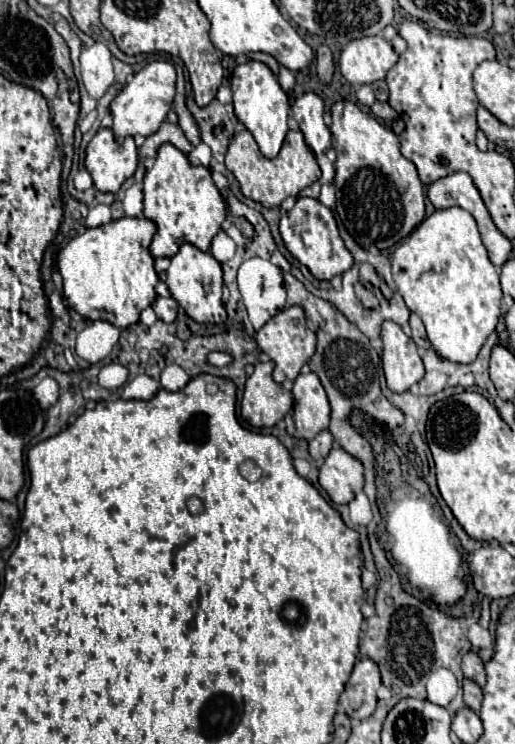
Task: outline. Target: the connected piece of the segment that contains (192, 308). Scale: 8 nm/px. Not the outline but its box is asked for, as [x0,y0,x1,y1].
[165,243,227,323]

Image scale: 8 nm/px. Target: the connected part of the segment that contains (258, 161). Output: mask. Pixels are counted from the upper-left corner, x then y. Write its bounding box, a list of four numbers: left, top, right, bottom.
[225,131,321,209]

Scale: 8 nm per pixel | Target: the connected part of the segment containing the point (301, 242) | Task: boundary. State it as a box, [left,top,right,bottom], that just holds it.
[279,197,353,281]

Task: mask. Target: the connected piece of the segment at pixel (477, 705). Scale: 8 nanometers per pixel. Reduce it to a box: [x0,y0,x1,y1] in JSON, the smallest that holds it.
[463,679,481,711]

